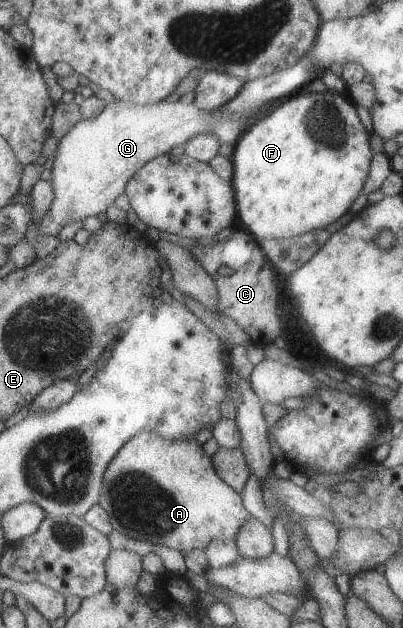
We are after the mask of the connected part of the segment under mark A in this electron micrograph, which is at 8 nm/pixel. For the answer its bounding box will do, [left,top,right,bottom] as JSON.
[100,430,252,554]

